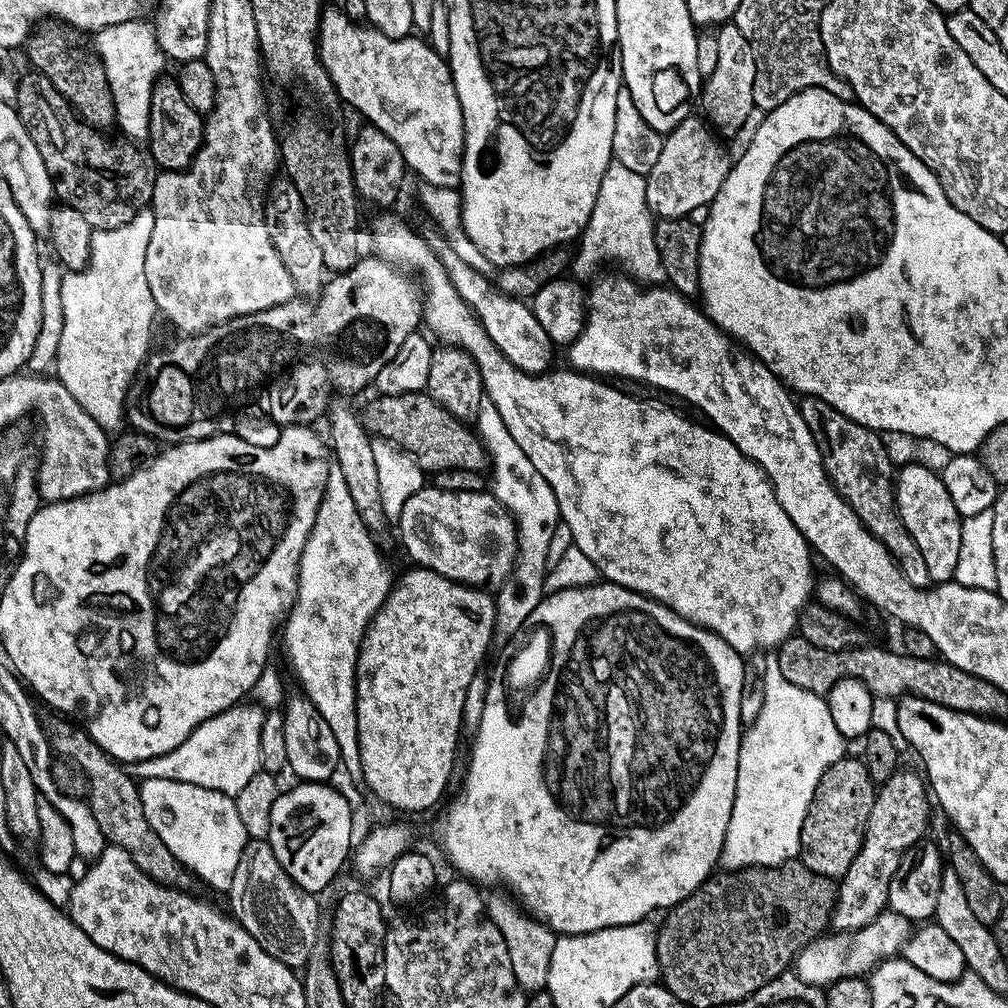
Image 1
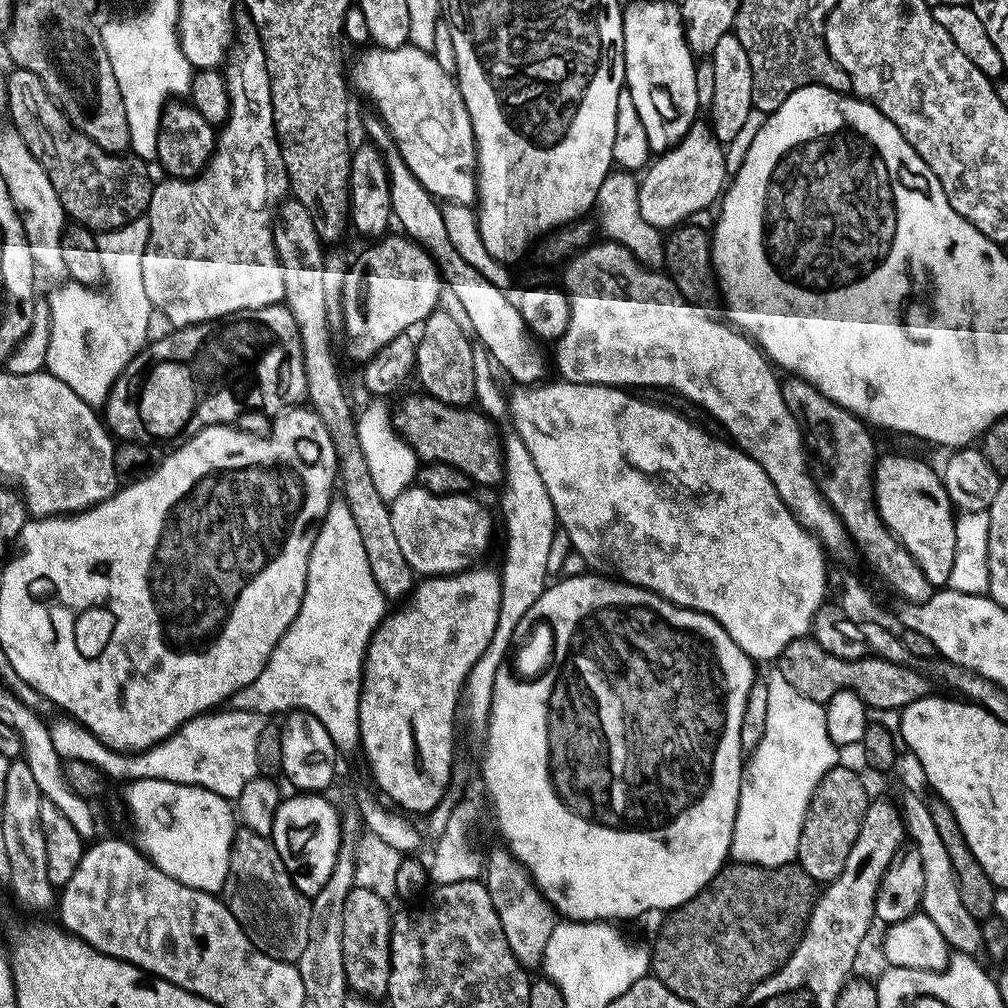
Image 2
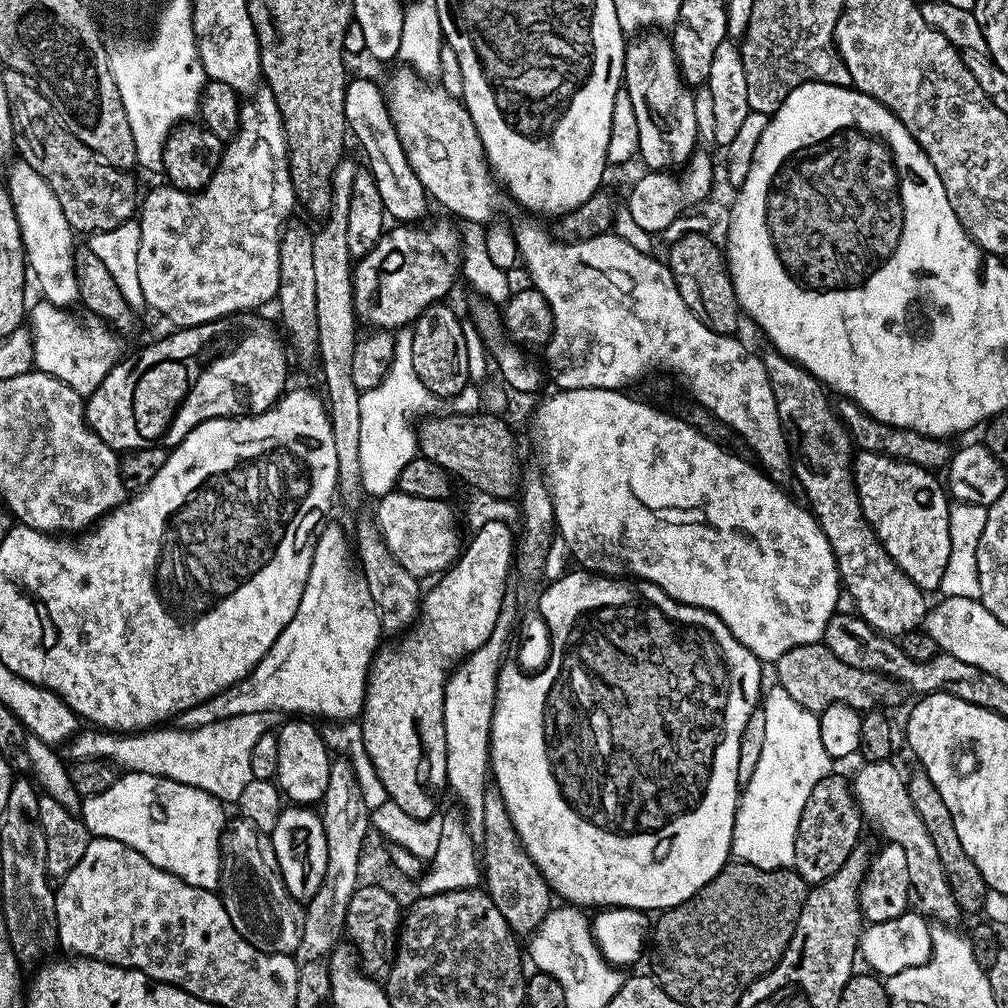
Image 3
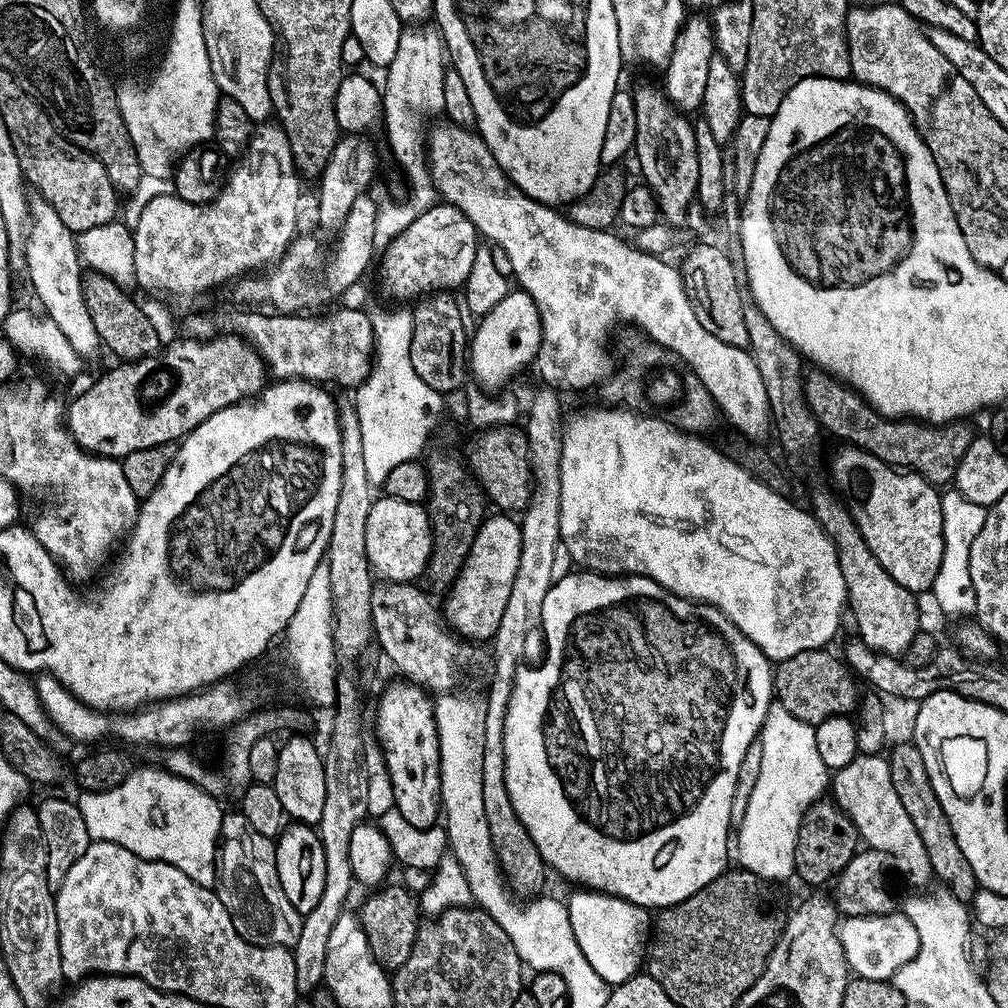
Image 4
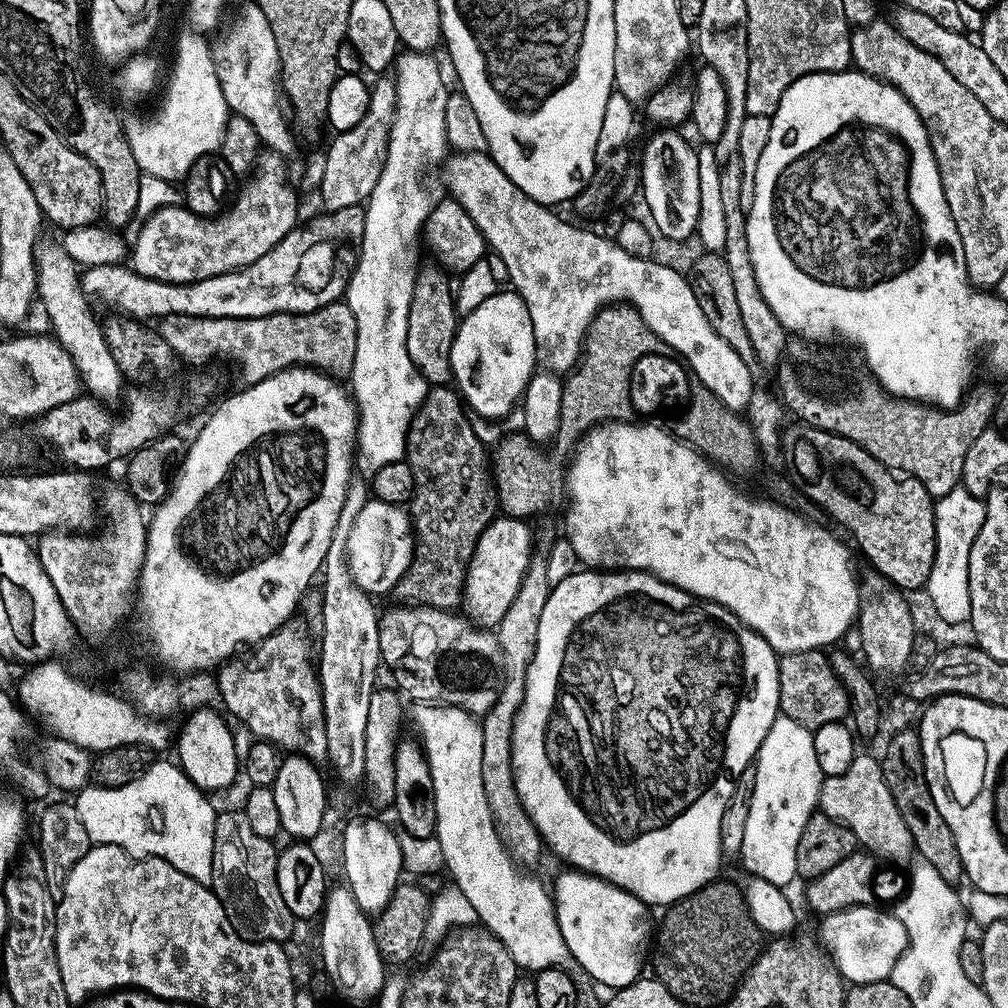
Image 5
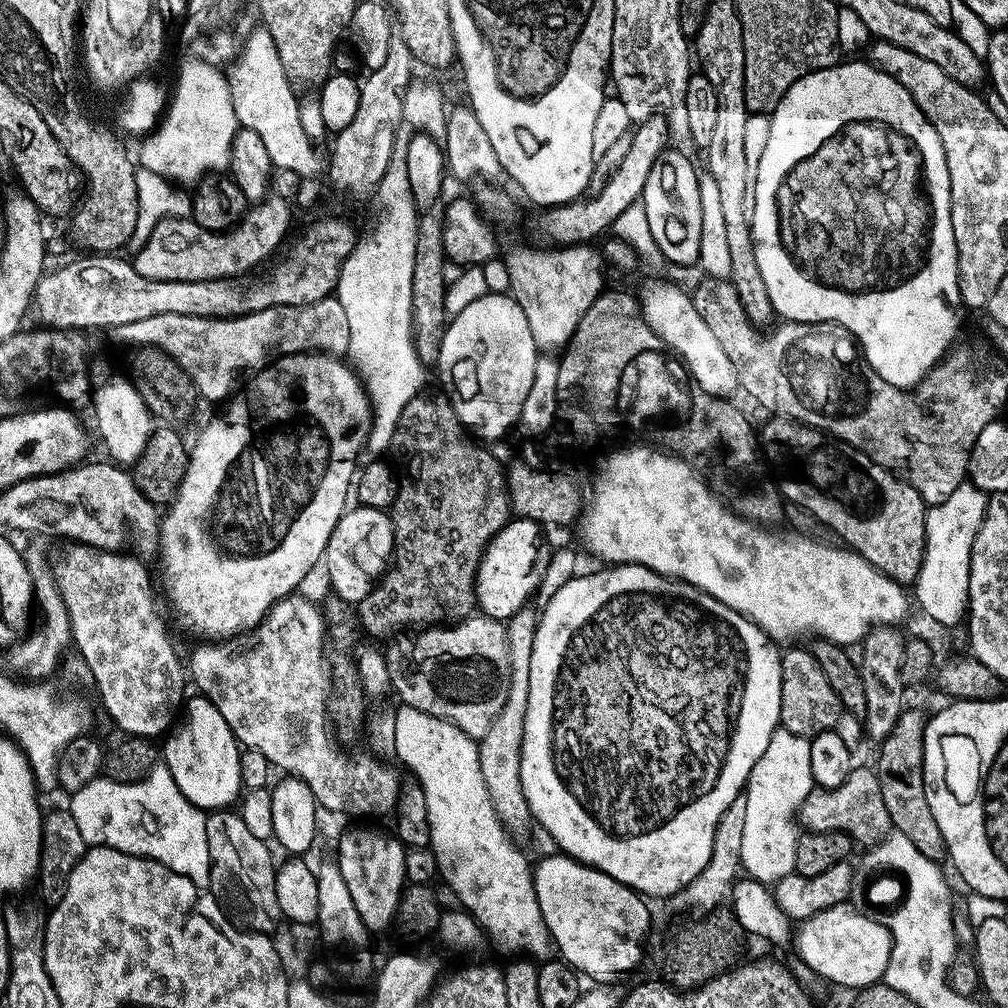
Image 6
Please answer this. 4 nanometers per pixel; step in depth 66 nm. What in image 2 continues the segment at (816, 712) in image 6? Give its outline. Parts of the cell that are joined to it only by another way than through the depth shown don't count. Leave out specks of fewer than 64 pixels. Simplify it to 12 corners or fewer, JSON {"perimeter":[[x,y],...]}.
{"perimeter":[[811,638],[782,650],[778,670],[825,705],[850,690],[869,709],[929,695],[916,666],[834,658]]}

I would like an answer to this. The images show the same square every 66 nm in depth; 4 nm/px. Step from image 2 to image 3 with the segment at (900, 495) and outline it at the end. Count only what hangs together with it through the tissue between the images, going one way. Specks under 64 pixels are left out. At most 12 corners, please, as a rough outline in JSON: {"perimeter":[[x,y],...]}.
{"perimeter":[[861,451],[856,493],[886,554],[926,594],[950,562],[935,471]]}

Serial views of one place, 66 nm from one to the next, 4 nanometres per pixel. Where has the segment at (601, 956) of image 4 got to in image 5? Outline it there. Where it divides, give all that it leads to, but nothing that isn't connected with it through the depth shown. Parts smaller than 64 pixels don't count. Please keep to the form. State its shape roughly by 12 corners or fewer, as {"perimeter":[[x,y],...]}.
{"perimeter":[[600,876],[551,885],[572,960],[608,990],[641,979],[649,905]]}

